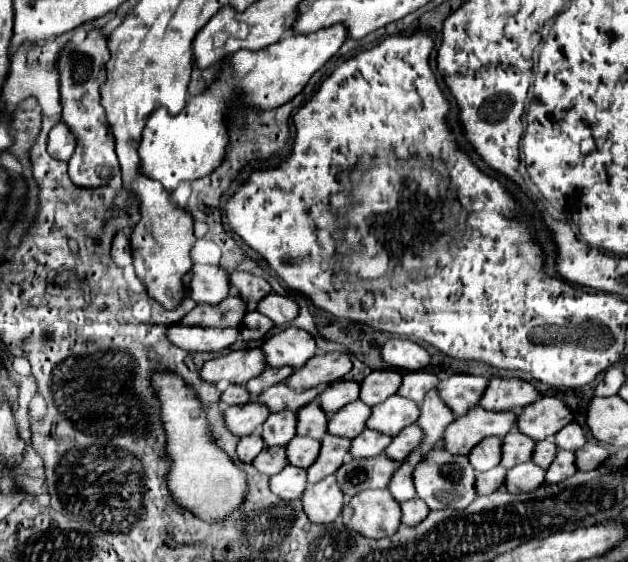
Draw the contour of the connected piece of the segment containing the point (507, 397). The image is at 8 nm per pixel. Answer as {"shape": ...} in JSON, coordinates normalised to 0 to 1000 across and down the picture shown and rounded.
{"shape":[[[785,671],[763,721],[775,731],[823,731],[858,710],[858,696],[823,671]]]}

